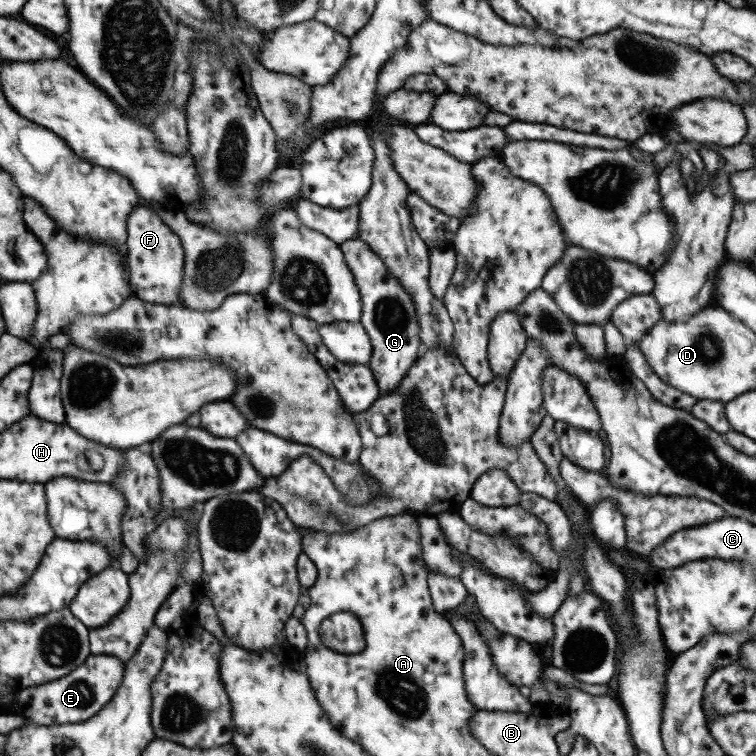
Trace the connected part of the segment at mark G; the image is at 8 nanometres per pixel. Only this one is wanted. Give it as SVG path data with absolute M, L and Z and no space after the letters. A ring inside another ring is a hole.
M353 238L339 244L339 248L358 288L361 302L359 324L365 330L372 346L371 359L367 366L373 374L378 393L387 394L405 377L409 367L422 352L413 300L390 274L383 261L369 250L366 242Z

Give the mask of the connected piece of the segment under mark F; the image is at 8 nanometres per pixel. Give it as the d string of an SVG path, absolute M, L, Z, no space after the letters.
M141 202L127 215L124 253L130 270L128 285L131 296L151 304L183 307L177 299L184 259L179 237L157 213L141 205Z

